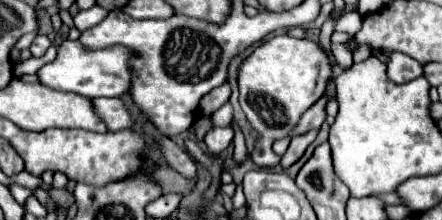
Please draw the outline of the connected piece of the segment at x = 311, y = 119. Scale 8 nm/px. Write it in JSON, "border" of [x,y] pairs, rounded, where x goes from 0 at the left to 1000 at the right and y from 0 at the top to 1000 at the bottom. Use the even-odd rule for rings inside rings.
{"border":[[[747,377],[738,432],[733,432],[729,450],[719,450],[719,459],[679,532],[670,586],[661,586],[661,623],[665,623],[665,614],[683,614],[683,605],[692,605],[692,595],[701,595],[701,586],[724,586],[724,568],[729,568],[733,541],[738,541],[733,477],[738,477],[738,459],[742,459],[742,432],[751,432],[751,423],[756,423],[756,377]]]}

